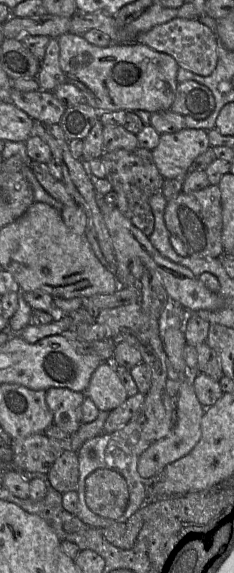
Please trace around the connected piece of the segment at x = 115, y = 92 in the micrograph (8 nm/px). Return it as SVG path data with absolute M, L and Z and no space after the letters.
M72 33L59 36L57 41L59 63L67 83L76 86L84 94L86 104L98 112L170 110L179 83L179 65L172 56L134 42L99 47Z

